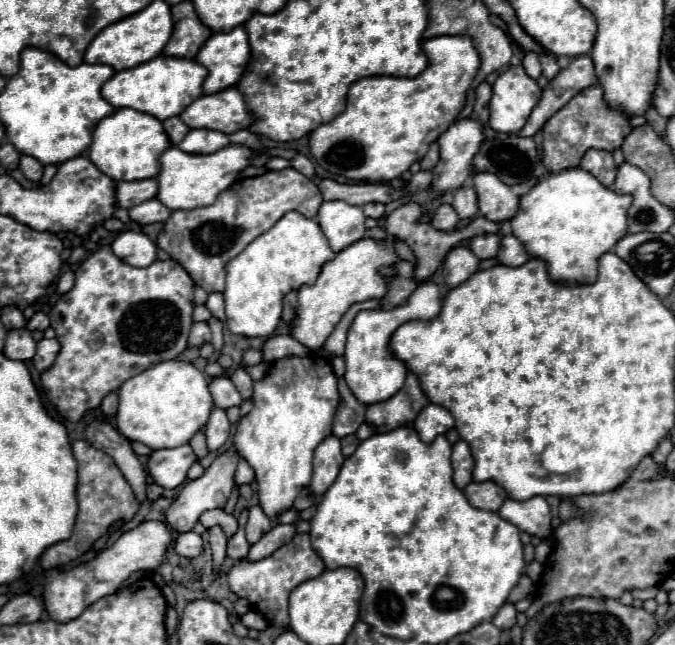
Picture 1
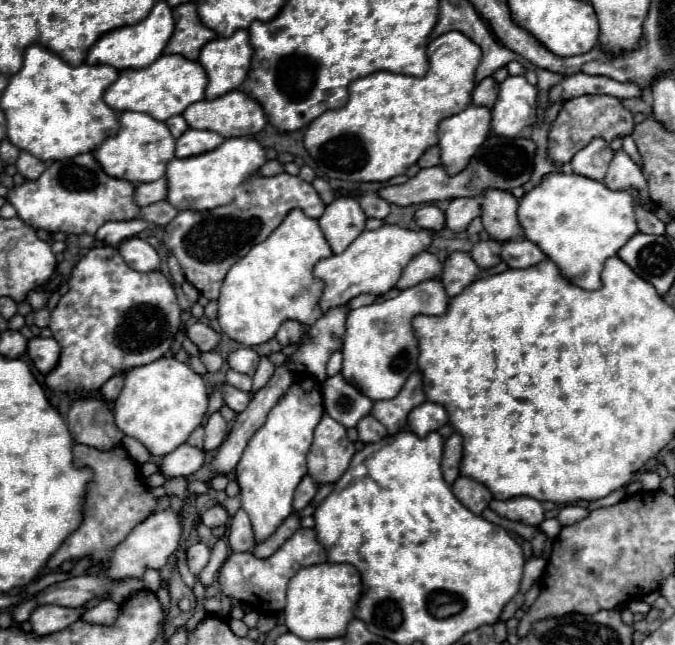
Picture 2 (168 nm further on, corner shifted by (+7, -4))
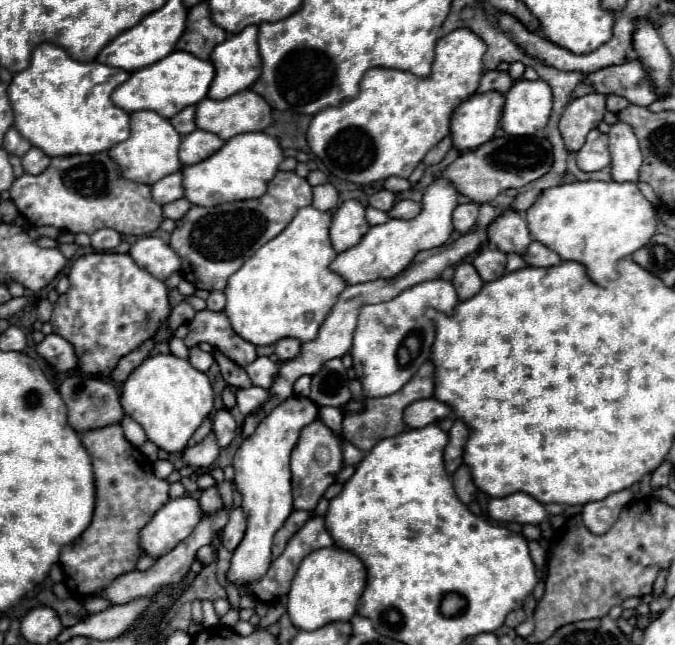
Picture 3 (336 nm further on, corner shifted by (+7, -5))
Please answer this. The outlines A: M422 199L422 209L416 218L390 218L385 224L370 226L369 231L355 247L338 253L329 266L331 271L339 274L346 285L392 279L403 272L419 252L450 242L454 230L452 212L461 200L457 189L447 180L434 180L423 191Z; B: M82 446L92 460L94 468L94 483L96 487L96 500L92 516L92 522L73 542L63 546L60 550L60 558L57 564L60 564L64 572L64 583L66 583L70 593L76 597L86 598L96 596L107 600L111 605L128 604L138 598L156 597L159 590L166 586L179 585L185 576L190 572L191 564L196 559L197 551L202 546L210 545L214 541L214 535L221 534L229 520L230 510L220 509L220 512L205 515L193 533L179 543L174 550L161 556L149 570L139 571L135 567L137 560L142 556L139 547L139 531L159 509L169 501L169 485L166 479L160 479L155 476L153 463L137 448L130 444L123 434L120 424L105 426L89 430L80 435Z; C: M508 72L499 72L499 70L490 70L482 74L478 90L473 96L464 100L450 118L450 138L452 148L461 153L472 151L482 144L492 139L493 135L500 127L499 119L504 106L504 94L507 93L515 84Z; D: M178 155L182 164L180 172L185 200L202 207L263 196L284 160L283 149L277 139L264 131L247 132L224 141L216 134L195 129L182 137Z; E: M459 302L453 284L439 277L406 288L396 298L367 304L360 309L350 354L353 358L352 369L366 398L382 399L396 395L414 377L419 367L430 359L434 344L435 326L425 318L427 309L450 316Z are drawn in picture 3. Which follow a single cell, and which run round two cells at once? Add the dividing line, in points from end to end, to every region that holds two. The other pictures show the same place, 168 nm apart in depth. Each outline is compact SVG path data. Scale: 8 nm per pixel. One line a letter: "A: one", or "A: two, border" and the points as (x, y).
A: one
B: two, border (135, 569), (117, 575), (98, 595)
C: two, border (476, 93), (497, 91), (503, 95)
D: two, border (224, 141), (216, 151), (206, 158), (182, 167)
E: one

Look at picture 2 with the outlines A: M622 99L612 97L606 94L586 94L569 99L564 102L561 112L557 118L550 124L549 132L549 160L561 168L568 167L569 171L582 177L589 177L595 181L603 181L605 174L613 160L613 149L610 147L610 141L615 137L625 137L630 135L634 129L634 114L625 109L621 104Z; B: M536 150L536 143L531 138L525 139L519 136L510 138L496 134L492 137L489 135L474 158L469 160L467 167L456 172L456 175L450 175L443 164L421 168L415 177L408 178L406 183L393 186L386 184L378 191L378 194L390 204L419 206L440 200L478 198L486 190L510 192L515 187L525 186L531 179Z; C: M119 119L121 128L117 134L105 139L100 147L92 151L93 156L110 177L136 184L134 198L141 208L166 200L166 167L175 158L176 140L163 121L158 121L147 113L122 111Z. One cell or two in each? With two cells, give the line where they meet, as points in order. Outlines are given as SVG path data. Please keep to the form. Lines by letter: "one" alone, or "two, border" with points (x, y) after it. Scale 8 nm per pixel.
A: two, border (609, 142), (601, 136), (594, 137), (570, 159), (567, 166)
B: one
C: two, border (165, 176), (150, 181), (136, 184)

